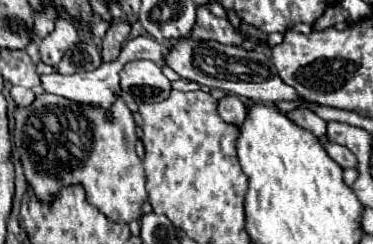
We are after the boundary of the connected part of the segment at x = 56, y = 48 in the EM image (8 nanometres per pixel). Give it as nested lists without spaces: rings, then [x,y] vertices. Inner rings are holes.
[[[58,19],[56,21],[56,29],[44,37],[40,41],[40,57],[42,63],[56,67],[60,63],[60,59],[64,57],[64,53],[78,41],[78,31],[76,25],[72,21],[66,19]]]

